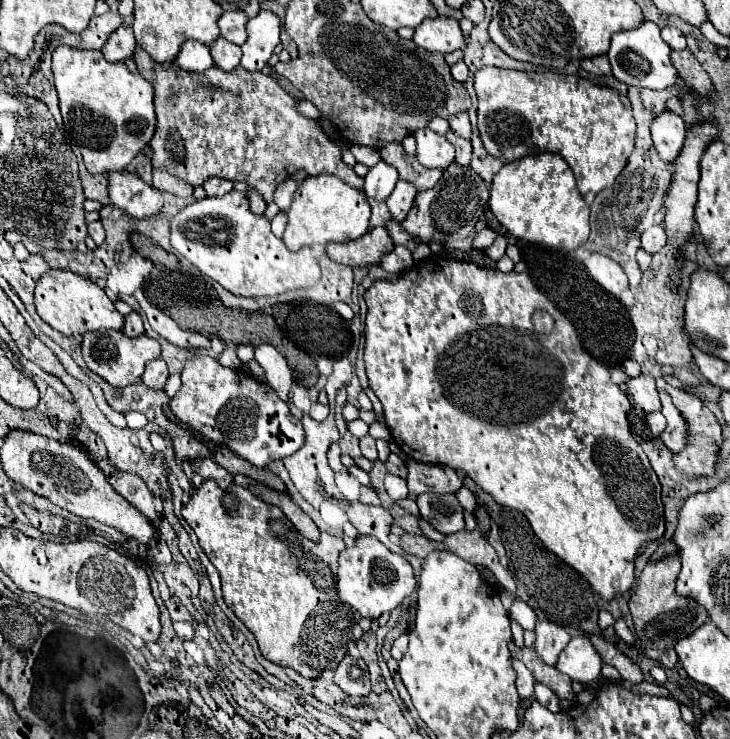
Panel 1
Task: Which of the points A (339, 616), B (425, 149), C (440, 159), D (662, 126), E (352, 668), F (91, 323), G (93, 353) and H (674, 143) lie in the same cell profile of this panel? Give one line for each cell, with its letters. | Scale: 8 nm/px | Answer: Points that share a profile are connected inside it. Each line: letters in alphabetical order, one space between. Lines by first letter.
A
B C
D H
E
F
G

